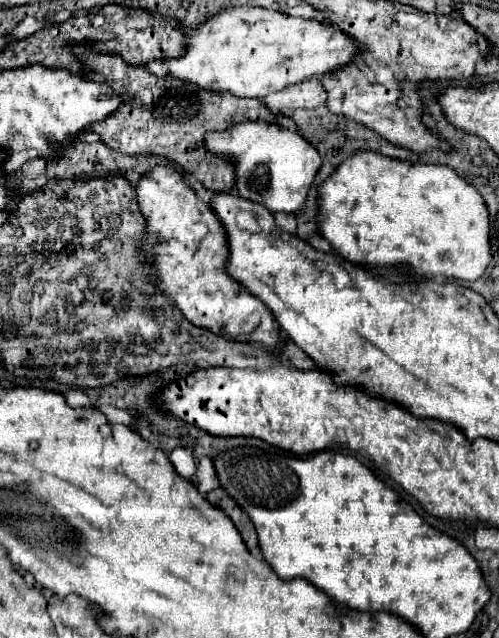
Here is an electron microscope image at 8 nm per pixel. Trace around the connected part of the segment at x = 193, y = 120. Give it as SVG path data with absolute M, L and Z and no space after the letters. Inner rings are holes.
M79 43L71 47L71 53L87 71L103 77L101 81L105 81L123 99L117 111L113 111L107 119L93 123L89 129L97 133L113 151L125 155L161 155L169 161L175 161L187 175L201 181L211 193L233 189L233 165L223 157L213 159L209 153L205 153L205 133L225 131L241 121L275 121L277 117L259 99L241 99L229 93L209 93L189 81L155 77L145 67L127 65L117 55L103 55Z

